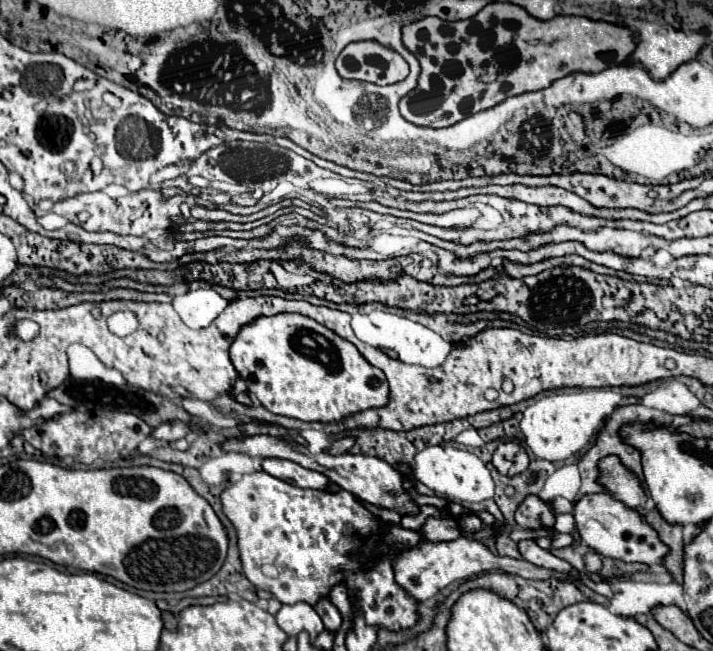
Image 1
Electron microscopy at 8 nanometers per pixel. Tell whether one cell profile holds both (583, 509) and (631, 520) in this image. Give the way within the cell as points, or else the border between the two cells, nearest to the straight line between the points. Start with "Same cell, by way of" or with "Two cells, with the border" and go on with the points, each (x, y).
Same cell, by way of (616, 524)

